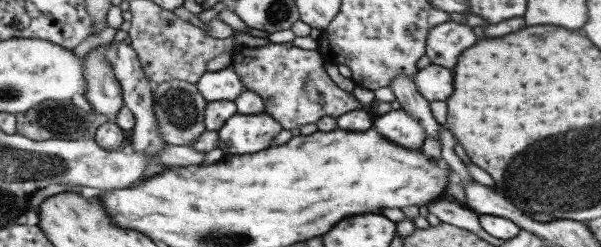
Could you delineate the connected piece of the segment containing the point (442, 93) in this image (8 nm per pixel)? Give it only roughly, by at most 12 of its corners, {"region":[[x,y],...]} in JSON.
{"region":[[429,64],[413,75],[426,101],[445,101],[452,73]]}

